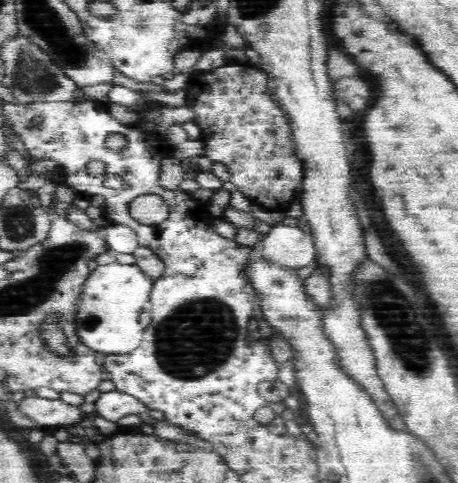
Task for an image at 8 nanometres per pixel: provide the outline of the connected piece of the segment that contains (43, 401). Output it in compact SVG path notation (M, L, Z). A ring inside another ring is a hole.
M19 397L18 405L20 410L30 415L30 418L35 420L38 425L50 427L50 430L60 426L76 425L92 416L79 405L70 405L61 398ZM20 399L24 399L24 401L20 401Z

